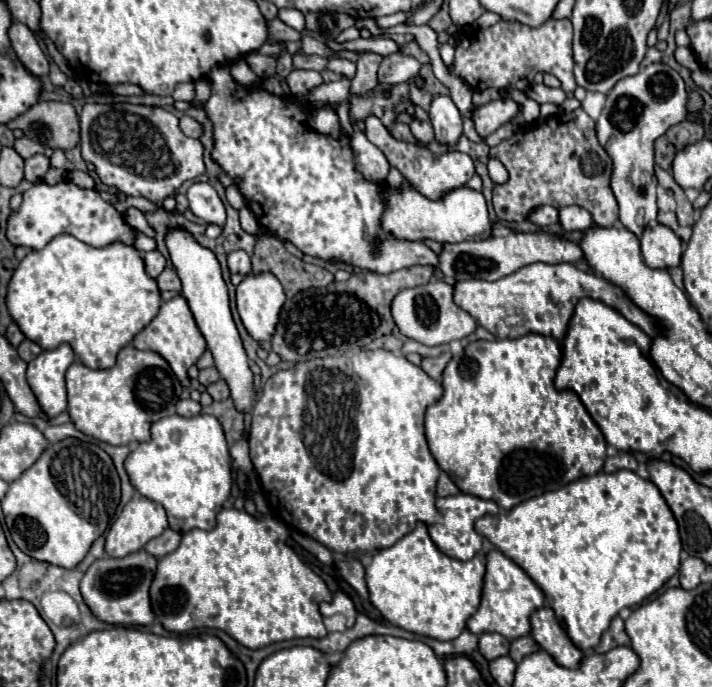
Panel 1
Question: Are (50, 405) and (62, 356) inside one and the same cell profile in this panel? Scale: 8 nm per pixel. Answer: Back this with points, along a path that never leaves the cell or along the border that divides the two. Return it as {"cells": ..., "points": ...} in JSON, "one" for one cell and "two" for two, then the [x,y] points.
{"cells":"one","points":[[39,381],[43,370],[52,356]]}

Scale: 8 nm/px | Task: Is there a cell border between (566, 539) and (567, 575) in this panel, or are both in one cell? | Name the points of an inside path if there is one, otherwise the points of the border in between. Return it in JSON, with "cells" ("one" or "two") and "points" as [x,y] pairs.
{"cells":"one","points":[[568,557]]}

